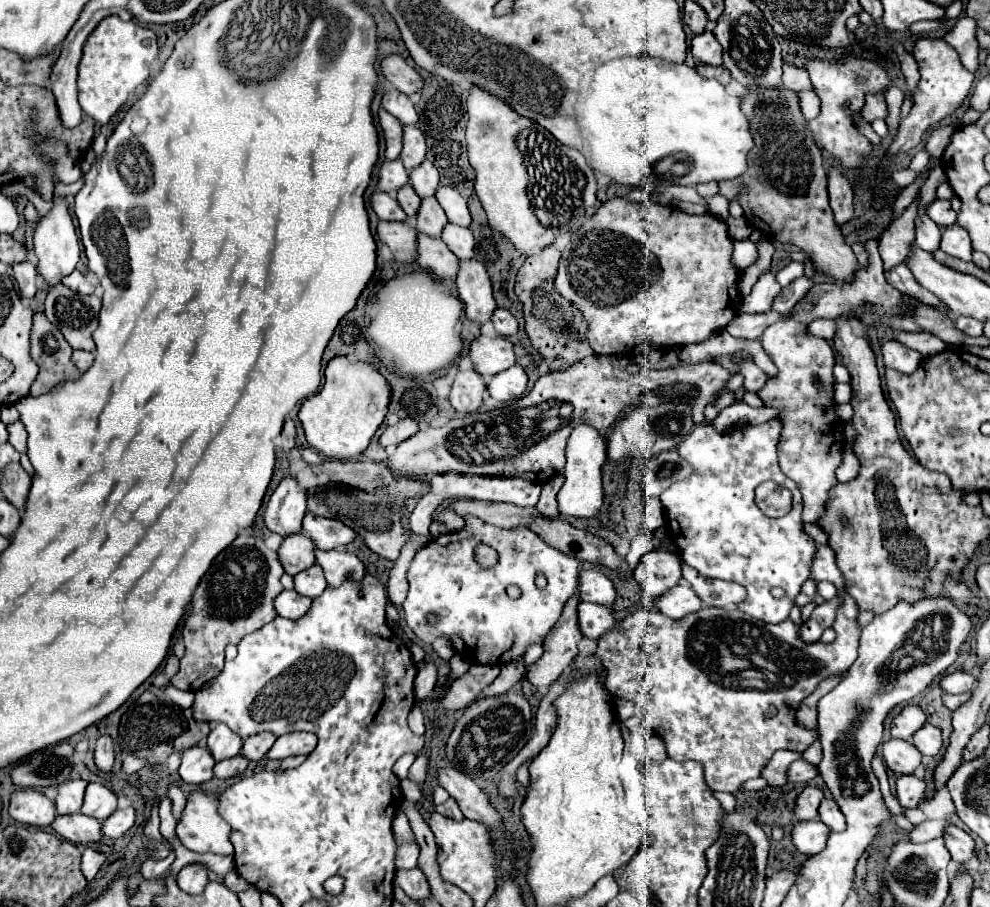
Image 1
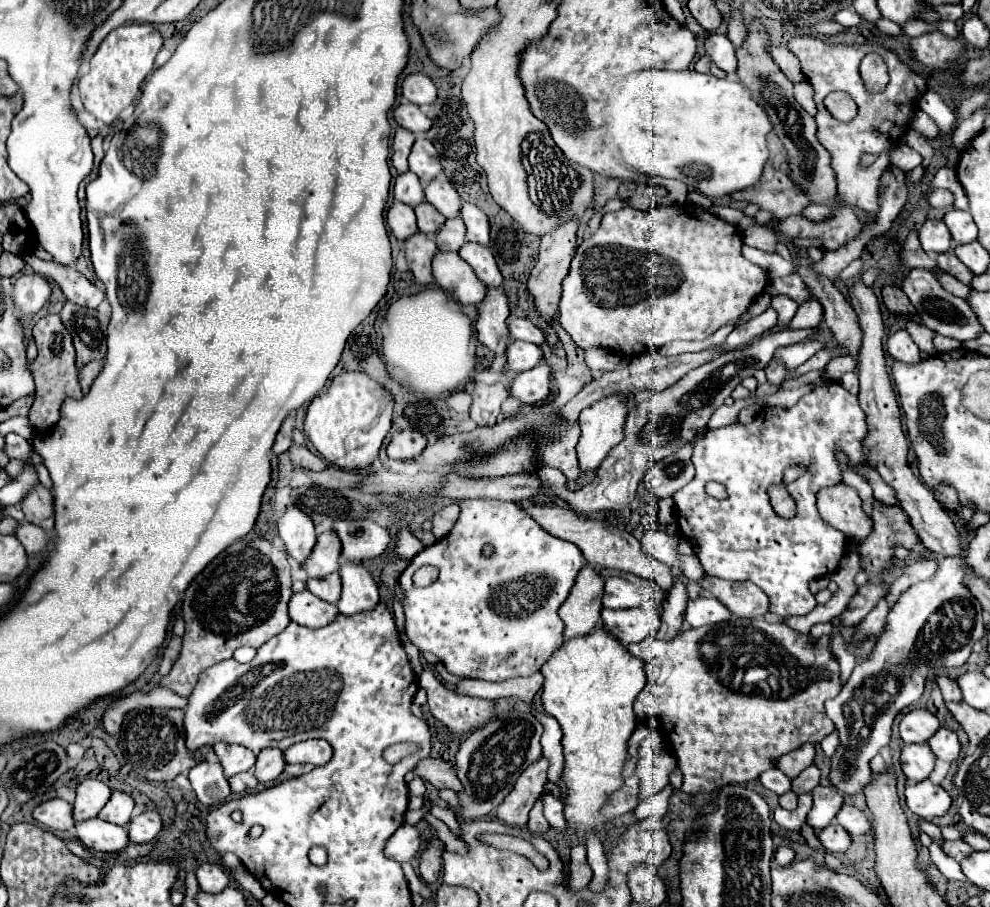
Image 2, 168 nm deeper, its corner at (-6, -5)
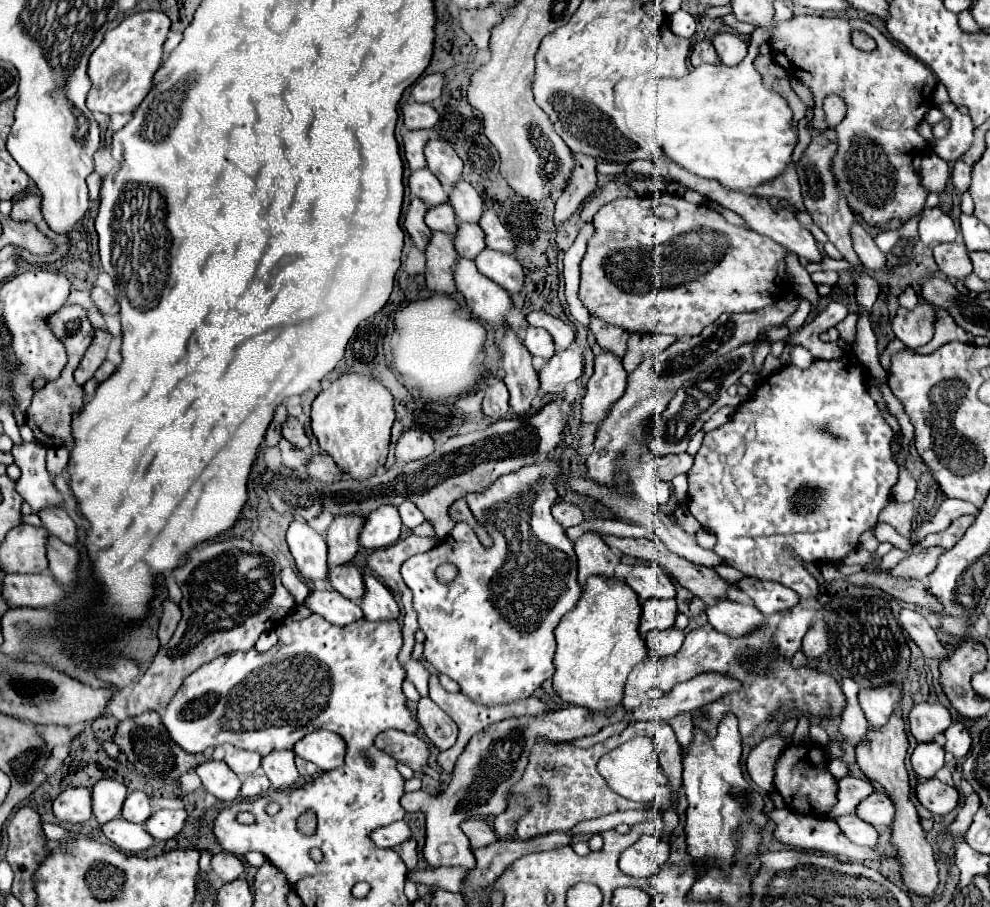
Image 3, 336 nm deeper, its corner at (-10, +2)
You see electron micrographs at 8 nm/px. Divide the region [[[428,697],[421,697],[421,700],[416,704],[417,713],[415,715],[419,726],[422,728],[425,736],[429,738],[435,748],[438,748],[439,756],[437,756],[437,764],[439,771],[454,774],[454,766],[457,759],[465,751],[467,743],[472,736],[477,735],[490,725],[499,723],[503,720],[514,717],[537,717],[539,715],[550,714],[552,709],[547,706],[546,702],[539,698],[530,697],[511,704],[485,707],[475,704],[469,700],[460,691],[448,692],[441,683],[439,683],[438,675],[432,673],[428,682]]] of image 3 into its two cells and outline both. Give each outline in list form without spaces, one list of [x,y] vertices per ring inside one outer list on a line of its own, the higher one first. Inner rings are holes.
[[[432,673],[430,675],[430,679],[428,682],[428,697],[445,712],[457,724],[458,727],[458,737],[455,745],[451,746],[451,748],[439,752],[439,756],[437,756],[437,764],[439,765],[439,771],[447,772],[447,774],[454,774],[454,766],[456,766],[457,759],[463,752],[465,751],[465,747],[467,743],[471,740],[472,736],[477,735],[485,728],[490,727],[490,725],[499,723],[503,720],[514,718],[514,717],[537,717],[539,715],[550,714],[552,709],[547,706],[546,702],[540,700],[539,698],[530,697],[525,700],[519,700],[518,702],[512,702],[511,704],[493,706],[493,707],[485,707],[475,704],[469,700],[468,696],[465,696],[460,691],[457,692],[448,692],[441,683],[439,683],[438,675]]]
[[[421,697],[416,706],[416,720],[433,746],[444,751],[455,745],[457,724],[429,697]]]

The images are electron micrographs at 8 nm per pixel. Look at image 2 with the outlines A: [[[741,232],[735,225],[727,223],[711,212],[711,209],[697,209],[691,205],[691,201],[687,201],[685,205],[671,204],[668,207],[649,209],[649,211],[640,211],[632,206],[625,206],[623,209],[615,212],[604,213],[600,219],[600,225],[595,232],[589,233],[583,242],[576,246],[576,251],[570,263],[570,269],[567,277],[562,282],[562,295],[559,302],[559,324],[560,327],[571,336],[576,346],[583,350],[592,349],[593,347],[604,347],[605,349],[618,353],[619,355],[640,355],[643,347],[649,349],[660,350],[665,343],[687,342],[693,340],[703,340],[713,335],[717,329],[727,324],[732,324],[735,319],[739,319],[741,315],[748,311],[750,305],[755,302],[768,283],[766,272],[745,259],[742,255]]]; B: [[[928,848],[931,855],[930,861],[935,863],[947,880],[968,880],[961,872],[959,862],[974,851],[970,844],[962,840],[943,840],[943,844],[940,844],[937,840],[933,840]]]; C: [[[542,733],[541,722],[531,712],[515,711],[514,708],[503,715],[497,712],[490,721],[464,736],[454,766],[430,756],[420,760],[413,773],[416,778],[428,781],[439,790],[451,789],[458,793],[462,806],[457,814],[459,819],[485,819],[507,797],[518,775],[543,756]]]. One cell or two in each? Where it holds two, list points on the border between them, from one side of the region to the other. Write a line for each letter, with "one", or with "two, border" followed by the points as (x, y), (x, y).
A: one
B: two, border (940, 844), (940, 848), (958, 862)
C: two, border (454, 766), (455, 774), (462, 787), (458, 794)

